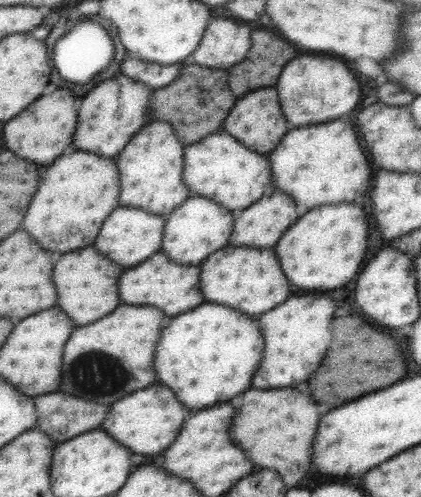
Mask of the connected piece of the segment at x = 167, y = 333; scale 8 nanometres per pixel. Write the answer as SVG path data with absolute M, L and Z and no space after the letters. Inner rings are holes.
M202 303L193 309L186 311L179 317L169 319L171 321L167 327L163 327L159 345L155 350L155 373L156 382L161 379L163 385L167 385L177 399L187 405L189 409L205 409L213 407L215 403L221 401L231 401L233 397L241 395L251 387L251 379L261 363L263 357L263 335L255 323L253 317L221 305L221 303Z

